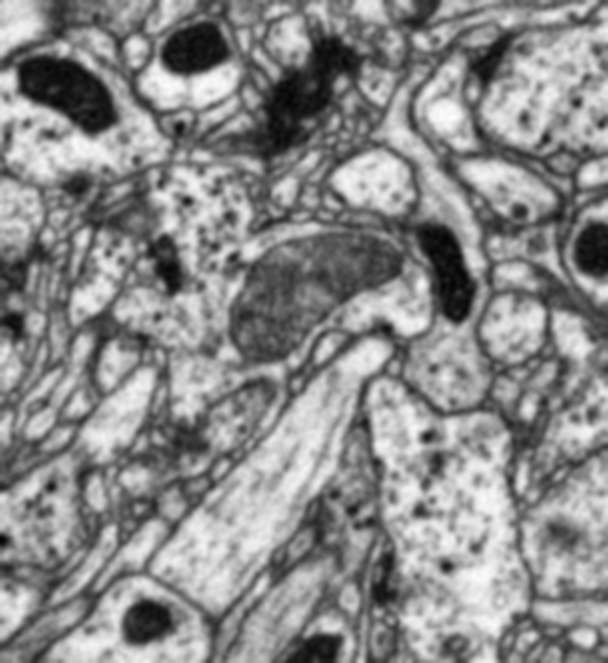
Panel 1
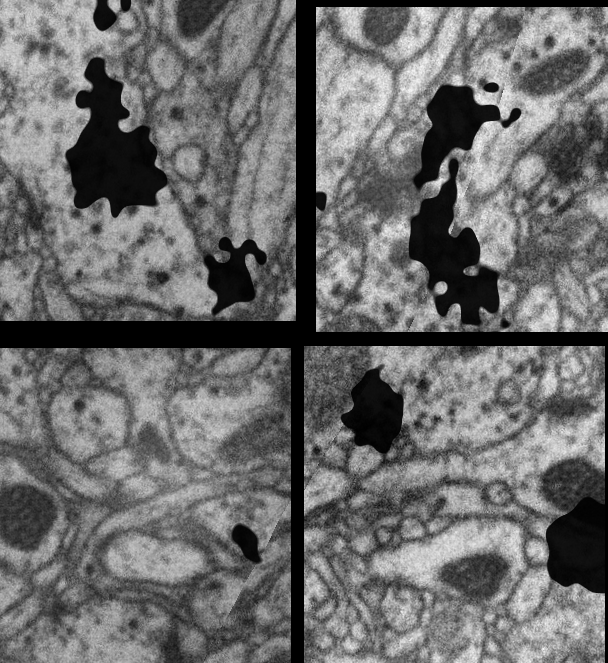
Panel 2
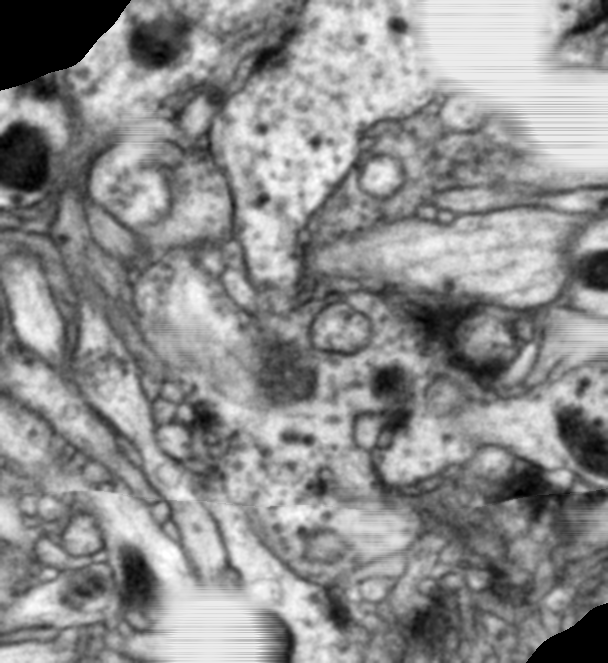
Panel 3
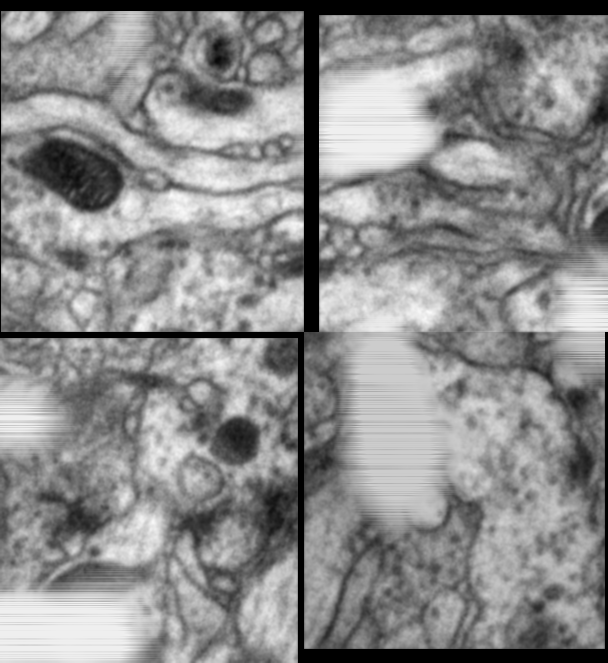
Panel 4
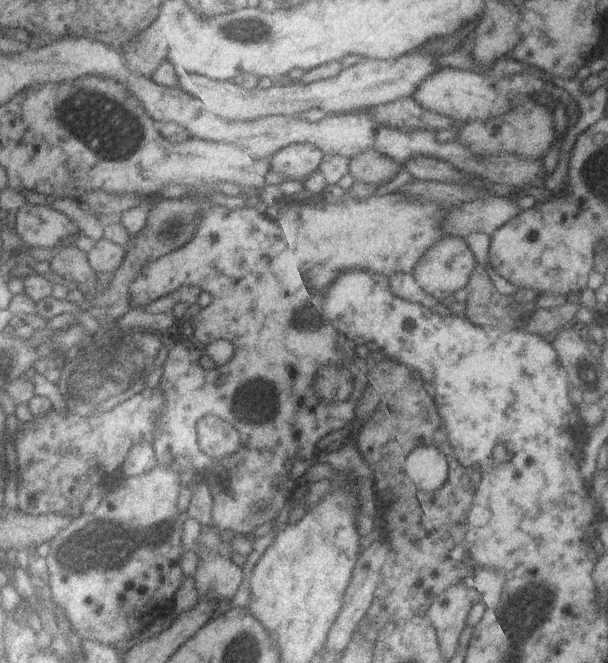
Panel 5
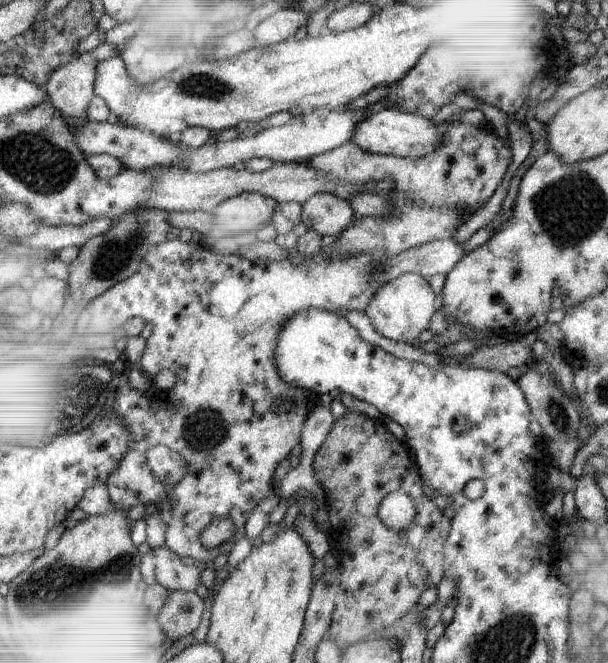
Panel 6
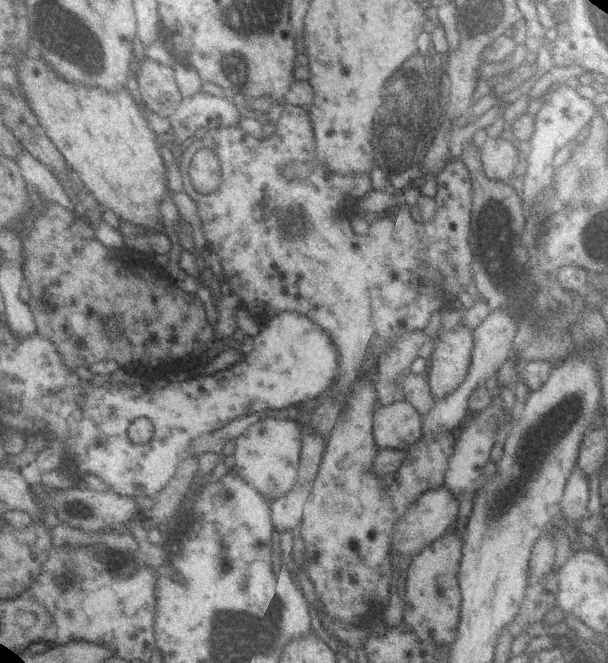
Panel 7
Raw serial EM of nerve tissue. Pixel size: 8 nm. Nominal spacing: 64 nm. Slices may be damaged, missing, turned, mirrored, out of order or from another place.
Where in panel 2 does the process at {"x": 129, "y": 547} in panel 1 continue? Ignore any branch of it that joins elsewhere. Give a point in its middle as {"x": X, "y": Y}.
{"x": 413, "y": 78}

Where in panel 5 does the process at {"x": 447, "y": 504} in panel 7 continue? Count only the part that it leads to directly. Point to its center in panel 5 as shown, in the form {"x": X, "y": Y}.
{"x": 465, "y": 95}

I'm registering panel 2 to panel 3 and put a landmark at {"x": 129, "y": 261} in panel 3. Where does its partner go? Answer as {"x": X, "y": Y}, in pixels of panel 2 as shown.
{"x": 161, "y": 453}

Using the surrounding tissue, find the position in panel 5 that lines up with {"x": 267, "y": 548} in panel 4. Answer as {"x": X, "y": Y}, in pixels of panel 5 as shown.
{"x": 283, "y": 510}

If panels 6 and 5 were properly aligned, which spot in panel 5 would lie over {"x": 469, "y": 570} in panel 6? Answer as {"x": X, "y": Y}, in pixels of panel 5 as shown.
{"x": 495, "y": 533}

